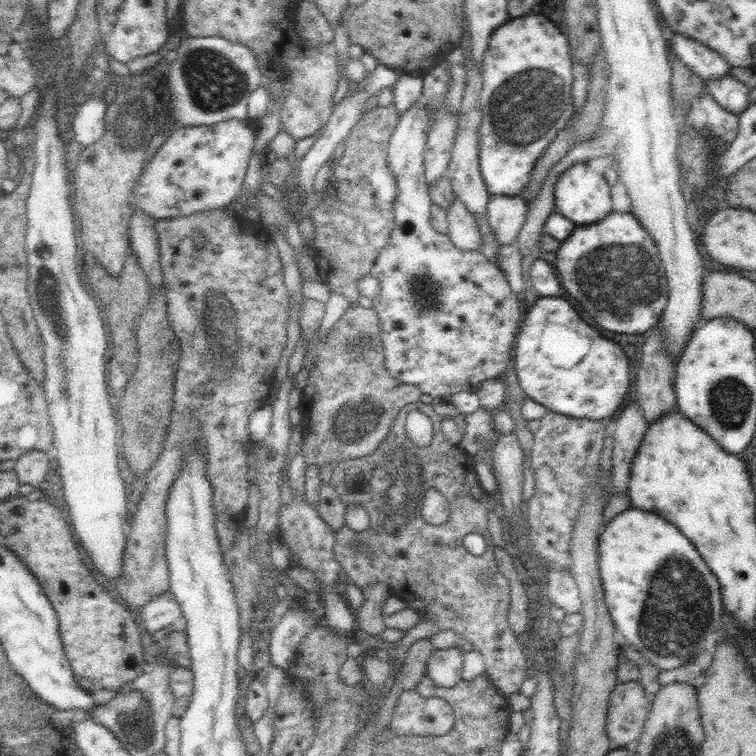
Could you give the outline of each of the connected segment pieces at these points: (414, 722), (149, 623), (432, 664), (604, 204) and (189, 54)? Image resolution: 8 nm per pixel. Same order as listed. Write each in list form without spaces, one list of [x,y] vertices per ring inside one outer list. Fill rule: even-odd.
[[[415,689],[403,691],[392,714],[387,731],[389,736],[426,734],[422,726],[422,712],[424,712],[424,696]]]
[[[169,589],[145,604],[137,618],[139,622],[142,621],[142,626],[147,628],[149,634],[154,634],[172,624],[180,616],[181,606]]]
[[[457,647],[434,648],[427,661],[426,673],[439,687],[454,687],[462,679],[463,655]]]
[[[577,162],[563,170],[556,181],[553,195],[556,210],[575,226],[596,224],[613,211],[610,187],[604,174],[592,170],[587,162]]]
[[[220,36],[188,37],[182,39],[176,51],[177,56],[172,61],[168,72],[168,86],[172,93],[170,116],[174,121],[190,126],[210,126],[231,118],[249,120],[247,104],[250,95],[261,85],[262,80],[257,58],[250,47],[225,40]]]

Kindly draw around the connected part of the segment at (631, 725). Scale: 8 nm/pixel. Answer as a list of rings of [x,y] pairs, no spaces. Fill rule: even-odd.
[[[640,680],[617,683],[611,692],[610,706],[607,713],[606,731],[608,732],[608,738],[616,742],[619,747],[638,741],[642,731],[644,731],[644,723],[648,719],[652,704],[652,697],[644,690]]]

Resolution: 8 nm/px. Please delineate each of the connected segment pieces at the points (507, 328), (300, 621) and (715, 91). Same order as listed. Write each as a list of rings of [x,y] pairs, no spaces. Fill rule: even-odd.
[[[418,99],[408,112],[401,114],[389,140],[387,163],[399,192],[393,202],[395,224],[390,241],[378,254],[371,271],[371,275],[380,280],[380,292],[374,296],[373,309],[379,318],[388,373],[402,384],[417,386],[423,394],[446,400],[460,391],[476,393],[485,380],[503,377],[514,361],[516,334],[522,323],[522,304],[498,265],[488,262],[480,251],[456,248],[449,237],[441,236],[433,228],[432,202],[424,166],[428,123],[427,104]]]
[[[300,607],[290,608],[282,617],[277,618],[274,624],[269,625],[271,629],[269,662],[287,670],[296,658],[302,637],[320,620],[320,616],[313,617]]]
[[[731,74],[714,80],[706,80],[705,86],[714,100],[732,114],[739,115],[751,104],[749,99],[751,89]]]

